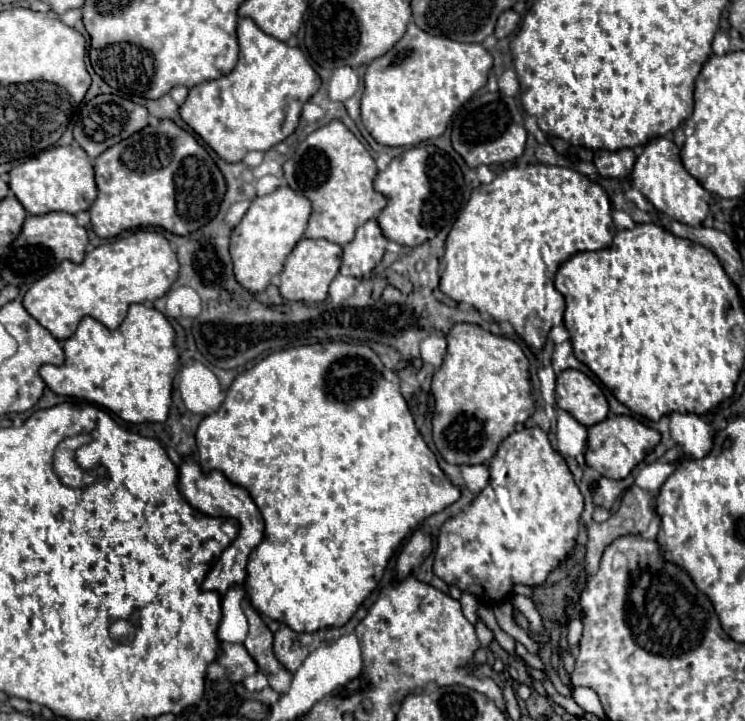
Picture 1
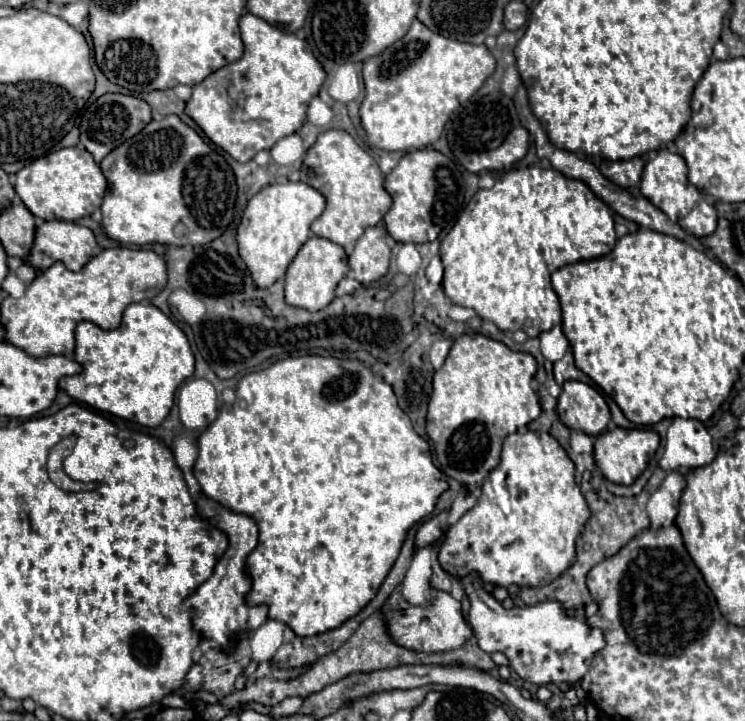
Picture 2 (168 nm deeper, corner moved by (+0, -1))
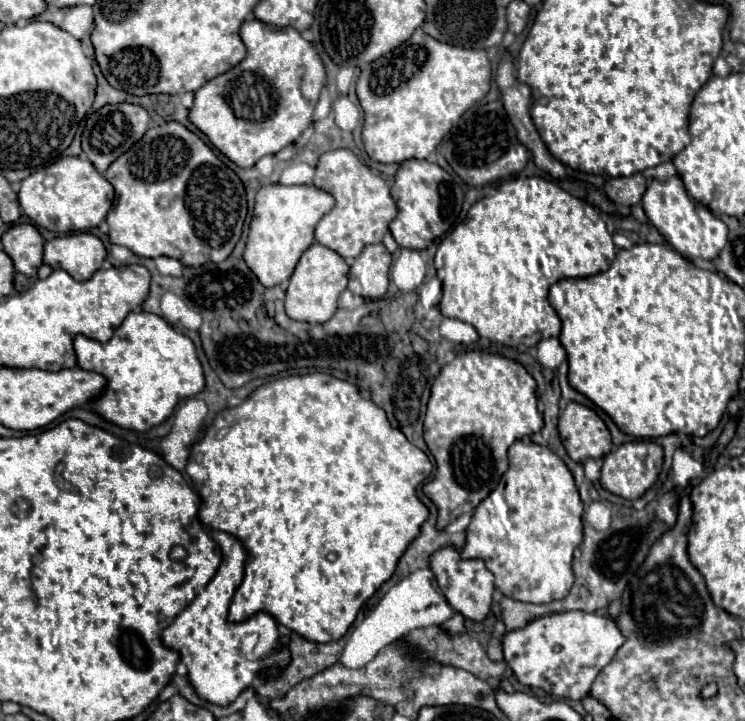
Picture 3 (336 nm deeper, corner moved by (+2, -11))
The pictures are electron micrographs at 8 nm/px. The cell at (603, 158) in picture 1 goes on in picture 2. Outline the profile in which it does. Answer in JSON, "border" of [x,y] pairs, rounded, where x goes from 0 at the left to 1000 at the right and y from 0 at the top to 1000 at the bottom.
{"border":[[[854,216],[848,222],[830,222],[830,225],[811,222],[805,227],[808,241],[813,247],[819,247],[824,255],[835,258],[835,261],[843,261],[843,258],[856,255],[856,247],[862,241],[862,233],[864,233],[864,222],[859,216]]]}

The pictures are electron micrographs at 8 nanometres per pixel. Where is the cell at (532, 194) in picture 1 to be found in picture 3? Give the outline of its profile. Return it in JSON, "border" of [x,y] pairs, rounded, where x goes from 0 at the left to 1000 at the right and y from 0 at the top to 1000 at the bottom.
{"border":[[[725,244],[686,247],[674,252],[663,272],[642,277],[626,305],[601,325],[585,350],[583,369],[596,411],[591,433],[634,449],[644,466],[679,480],[719,480],[730,469],[752,463],[752,441],[736,419],[736,399],[757,386],[787,386],[819,372],[827,341],[803,288],[757,266],[749,255]]]}

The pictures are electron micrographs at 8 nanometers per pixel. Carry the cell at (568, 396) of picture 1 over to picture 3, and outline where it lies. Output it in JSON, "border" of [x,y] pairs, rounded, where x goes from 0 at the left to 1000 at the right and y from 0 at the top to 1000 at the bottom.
{"border":[[[762,558],[760,569],[752,574],[749,596],[762,632],[776,644],[792,635],[811,635],[821,624],[821,605],[813,588],[795,566],[781,560]]]}

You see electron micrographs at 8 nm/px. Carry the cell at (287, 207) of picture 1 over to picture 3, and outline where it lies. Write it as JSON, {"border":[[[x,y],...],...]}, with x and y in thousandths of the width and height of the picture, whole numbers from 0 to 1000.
{"border":[[[360,255],[346,264],[328,361],[357,399],[379,394],[392,383],[408,347],[413,347],[421,338],[421,316],[427,305],[435,297],[440,297],[446,286],[448,286],[446,269],[435,266],[432,261],[424,261],[421,255],[405,258]]]}

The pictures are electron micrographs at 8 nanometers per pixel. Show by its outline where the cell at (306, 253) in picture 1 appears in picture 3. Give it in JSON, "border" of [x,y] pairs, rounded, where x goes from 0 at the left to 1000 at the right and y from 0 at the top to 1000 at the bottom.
{"border":[[[419,338],[403,358],[392,386],[389,397],[384,402],[384,436],[392,444],[400,447],[413,447],[413,449],[435,449],[446,441],[451,433],[451,419],[456,405],[464,402],[467,394],[467,374],[470,369],[459,355],[454,355],[448,347],[432,341],[432,338]]]}

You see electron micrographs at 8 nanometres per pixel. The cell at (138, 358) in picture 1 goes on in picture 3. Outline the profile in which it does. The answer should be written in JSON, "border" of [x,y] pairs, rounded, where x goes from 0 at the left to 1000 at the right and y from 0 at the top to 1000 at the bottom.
{"border":[[[174,433],[140,477],[102,466],[99,485],[110,513],[134,516],[145,527],[140,546],[126,558],[132,574],[172,596],[196,599],[217,588],[242,555],[274,541],[274,513],[260,474],[201,433]]]}

